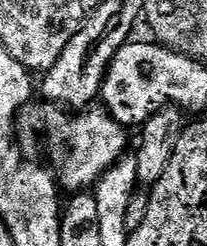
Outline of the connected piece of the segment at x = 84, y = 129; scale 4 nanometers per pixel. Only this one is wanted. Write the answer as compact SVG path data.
M40 103L36 109L36 121L48 140L48 149L56 160L59 184L65 190L91 190L100 176L125 156L129 130L119 125L103 108L89 107L72 112L55 103Z

